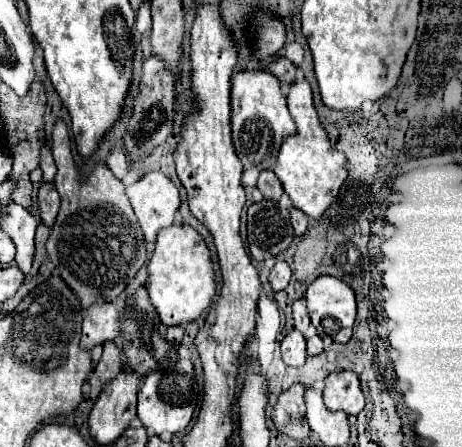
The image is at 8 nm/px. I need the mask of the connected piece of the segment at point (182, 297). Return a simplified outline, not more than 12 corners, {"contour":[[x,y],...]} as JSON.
{"contour":[[191,226],[159,232],[149,298],[169,326],[215,294],[213,262]]}

